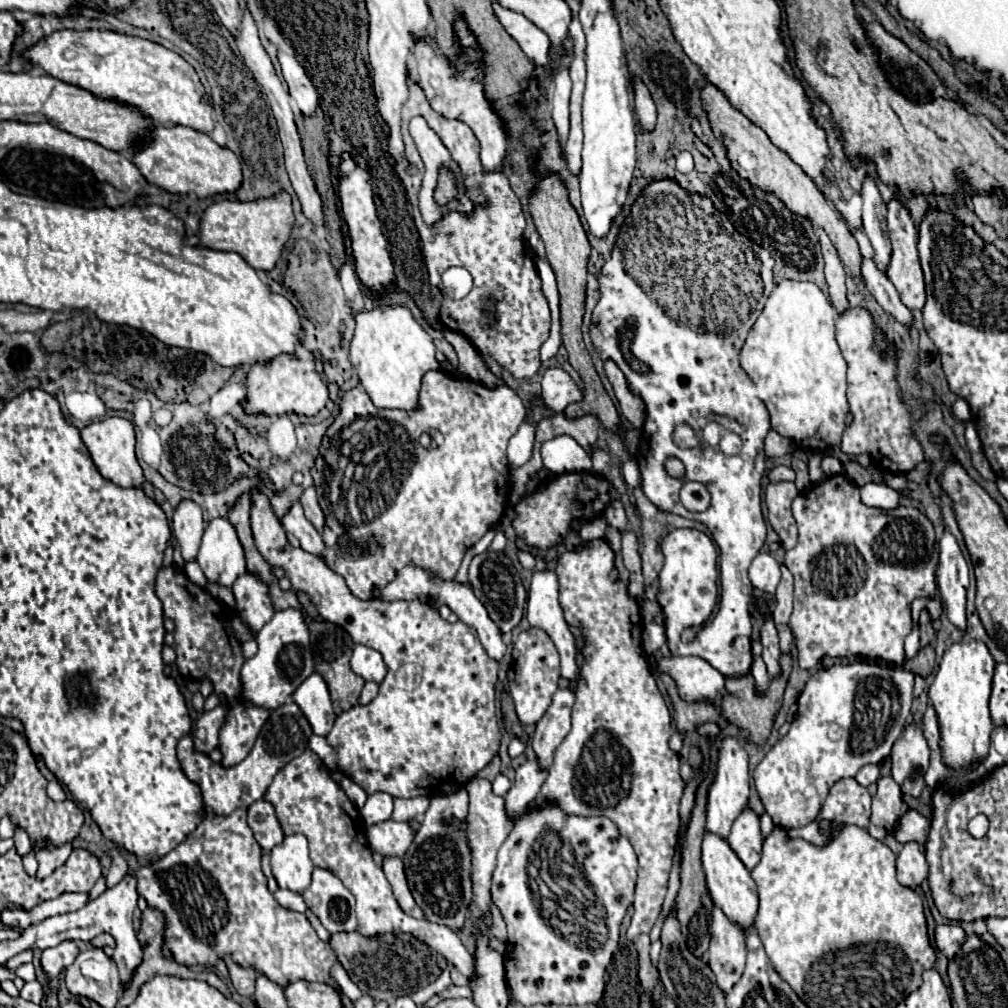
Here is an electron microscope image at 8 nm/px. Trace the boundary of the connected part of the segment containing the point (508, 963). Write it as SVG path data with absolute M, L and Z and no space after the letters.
M548 803L548 805L542 805L542 807L532 807L522 817L518 817L518 821L514 823L514 829L510 831L508 839L504 841L504 845L498 851L498 865L492 873L492 903L500 909L504 921L506 921L506 927L508 927L504 967L506 967L506 977L508 977L508 985L512 989L514 1001L528 1007L528 1005L536 1005L536 1003L544 1003L544 1005L548 1005L548 1003L586 1005L586 1003L598 1003L602 999L604 973L606 973L606 967L612 961L612 953L618 947L620 923L626 915L626 909L634 901L636 867L638 867L638 861L636 861L636 853L634 853L630 841L626 841L626 837L622 837L618 833L618 827L608 817L568 815L568 813L562 813L562 809L558 809L558 805L554 805L554 803Z

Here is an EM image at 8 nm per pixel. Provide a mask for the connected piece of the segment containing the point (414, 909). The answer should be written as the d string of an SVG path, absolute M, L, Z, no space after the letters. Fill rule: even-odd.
M384 857L384 865L382 865L382 867L384 867L386 879L388 879L390 885L392 885L394 897L396 897L398 905L402 907L402 911L404 911L404 913L410 913L412 917L422 919L424 913L422 913L422 909L414 903L414 897L412 897L412 893L410 893L410 889L408 889L402 859L400 859L400 857Z

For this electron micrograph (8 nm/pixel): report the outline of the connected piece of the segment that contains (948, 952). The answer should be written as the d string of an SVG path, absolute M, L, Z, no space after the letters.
M948 923L948 925L936 925L934 931L934 939L936 939L936 947L940 949L942 955L946 955L948 959L956 955L958 947L962 945L966 933L962 931L962 927L958 923Z

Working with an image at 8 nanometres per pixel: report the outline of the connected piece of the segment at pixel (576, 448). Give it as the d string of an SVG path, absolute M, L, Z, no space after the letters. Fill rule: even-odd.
M554 437L542 443L544 467L556 475L592 471L590 455L572 437Z

